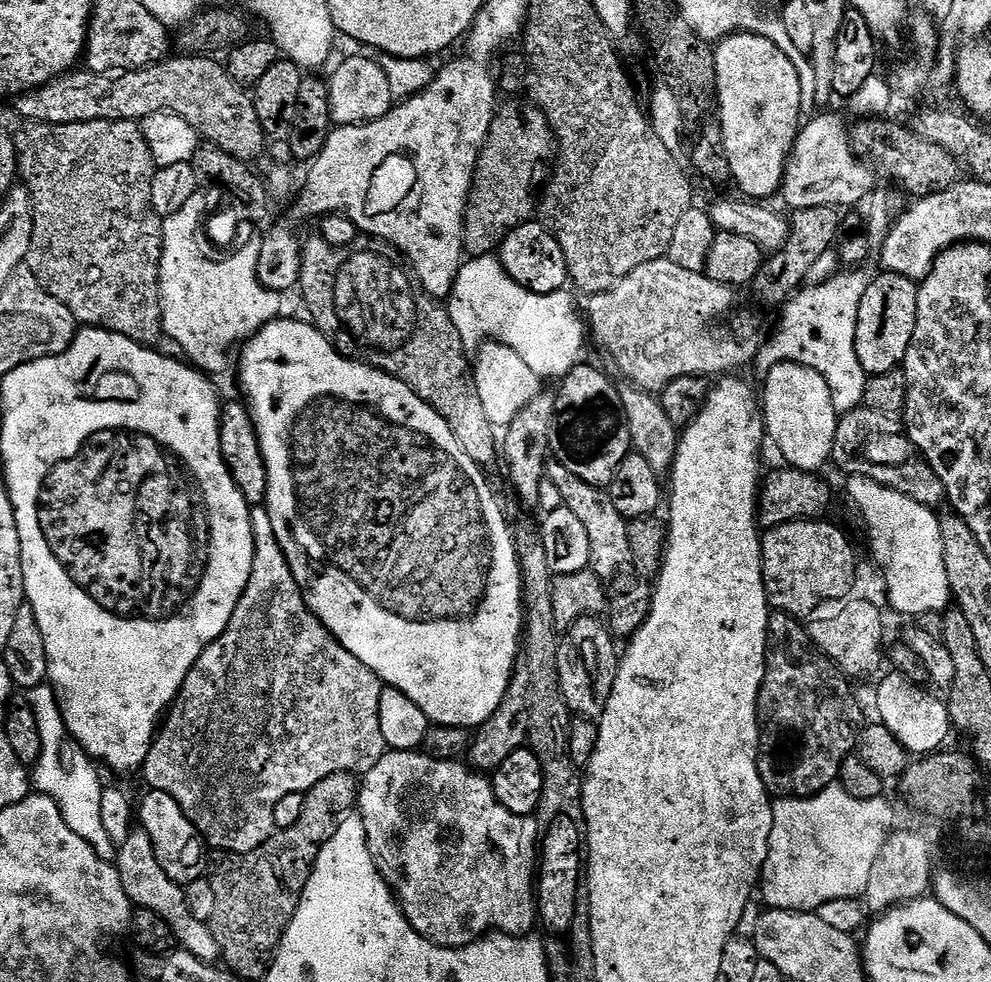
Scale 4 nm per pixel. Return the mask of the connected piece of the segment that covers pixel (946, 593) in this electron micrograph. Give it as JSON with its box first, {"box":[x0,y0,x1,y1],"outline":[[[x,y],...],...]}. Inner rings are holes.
{"box":[852,475,952,618],"outline":[[[857,475],[852,481],[852,496],[864,515],[864,524],[868,527],[868,544],[872,547],[872,556],[877,566],[884,571],[884,584],[888,587],[888,600],[893,610],[909,618],[929,614],[930,611],[943,613],[952,600],[952,588],[948,584],[942,554],[940,516],[933,509],[914,502],[914,498],[896,492],[893,488],[885,488],[883,484],[876,484],[866,476]]]}

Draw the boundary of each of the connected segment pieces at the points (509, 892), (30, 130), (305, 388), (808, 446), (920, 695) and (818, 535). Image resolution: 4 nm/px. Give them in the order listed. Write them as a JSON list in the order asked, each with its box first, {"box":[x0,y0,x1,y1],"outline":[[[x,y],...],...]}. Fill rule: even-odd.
[{"box":[358,750,538,948],"outline":[[[388,750],[369,772],[363,773],[362,783],[358,788],[358,815],[364,823],[366,842],[376,863],[376,869],[396,893],[396,898],[400,901],[400,909],[404,911],[404,917],[410,922],[410,926],[414,926],[414,930],[426,939],[433,940],[435,944],[441,944],[443,948],[465,948],[467,944],[473,944],[489,930],[505,932],[507,936],[527,936],[533,931],[531,928],[538,924],[538,892],[534,887],[538,880],[536,821],[532,816],[510,814],[510,810],[506,810],[506,806],[498,802],[492,789],[492,781],[487,775],[473,770],[467,763],[439,760],[420,750],[411,752]]]},{"box":[16,121,164,346],"outline":[[[79,121],[72,125],[52,125],[39,123],[25,123],[25,128],[16,136],[17,149],[24,150],[24,147],[36,136],[36,160],[28,158],[20,161],[19,179],[23,187],[28,189],[32,199],[32,213],[34,214],[34,234],[30,242],[27,268],[38,278],[38,282],[74,314],[74,318],[81,325],[90,328],[104,328],[114,334],[122,334],[134,342],[145,346],[159,345],[159,340],[164,336],[164,319],[160,313],[160,259],[164,249],[164,221],[155,212],[151,204],[151,182],[154,173],[150,146],[146,146],[146,138],[142,134],[137,121]]]},{"box":[238,319,526,730],"outline":[[[284,319],[271,320],[265,328],[261,328],[259,332],[248,337],[242,348],[244,353],[241,356],[239,353],[238,356],[238,372],[240,368],[240,384],[244,387],[245,396],[243,396],[243,399],[246,401],[248,410],[252,414],[252,421],[258,434],[258,442],[262,446],[262,458],[266,464],[266,474],[268,475],[266,507],[270,514],[270,522],[274,525],[274,534],[282,546],[284,557],[298,582],[300,593],[304,596],[306,606],[332,631],[332,637],[335,640],[339,640],[340,645],[346,650],[350,650],[350,654],[354,654],[354,658],[358,658],[358,662],[362,662],[362,666],[370,666],[370,670],[374,670],[376,677],[387,687],[402,690],[402,694],[406,694],[406,698],[414,701],[428,715],[428,719],[433,725],[445,724],[446,726],[458,726],[469,730],[475,729],[477,726],[485,724],[494,714],[494,710],[498,710],[498,706],[508,689],[508,684],[512,680],[512,671],[515,670],[518,657],[522,652],[522,637],[526,619],[524,611],[524,577],[520,574],[520,563],[516,557],[516,542],[513,529],[510,527],[510,524],[508,528],[508,520],[504,517],[504,512],[500,509],[500,504],[496,501],[496,496],[492,493],[492,488],[488,485],[487,478],[484,477],[485,469],[481,465],[476,464],[474,458],[470,458],[470,454],[466,454],[466,450],[462,450],[462,446],[458,446],[458,438],[454,438],[454,434],[450,430],[446,418],[442,418],[442,414],[434,411],[421,396],[414,394],[414,390],[410,390],[410,386],[403,384],[397,376],[390,375],[383,368],[373,368],[371,364],[361,364],[359,360],[349,360],[347,356],[341,356],[315,324],[311,322],[303,324],[300,320]]]},{"box":[762,364,837,473],"outline":[[[780,364],[774,366],[767,375],[763,377],[764,396],[762,392],[762,411],[764,413],[764,426],[767,439],[776,443],[778,451],[784,455],[783,463],[804,472],[819,473],[820,467],[826,465],[832,458],[832,447],[834,446],[834,434],[836,433],[837,412],[834,402],[831,401],[830,386],[826,384],[825,378],[820,373],[808,369],[804,365]]]},{"box":[876,674,953,754],"outline":[[[891,674],[876,688],[876,712],[879,723],[884,724],[906,746],[909,754],[931,754],[943,749],[948,740],[948,731],[953,731],[952,717],[943,699],[923,692],[919,683],[903,674]]]},{"box":[760,519,856,618],"outline":[[[805,519],[779,524],[777,528],[763,533],[760,549],[764,563],[764,585],[768,591],[768,603],[775,611],[786,612],[789,616],[807,618],[822,602],[842,600],[849,595],[852,579],[856,576],[856,556],[852,544],[840,528],[826,523],[823,519]]]}]

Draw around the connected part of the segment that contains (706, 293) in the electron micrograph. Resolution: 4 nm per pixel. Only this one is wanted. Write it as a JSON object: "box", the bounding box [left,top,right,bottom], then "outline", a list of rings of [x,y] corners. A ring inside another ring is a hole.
{"box":[587,259,762,394],"outline":[[[670,259],[646,262],[610,290],[587,297],[591,343],[604,348],[629,385],[653,394],[674,378],[735,373],[735,368],[749,367],[755,361],[762,337],[756,320],[734,328],[716,324],[731,310],[736,300],[732,292],[729,285],[714,282],[703,271],[684,270]]]}

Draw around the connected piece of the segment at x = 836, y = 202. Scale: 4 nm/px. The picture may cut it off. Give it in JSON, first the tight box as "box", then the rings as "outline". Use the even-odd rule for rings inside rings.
{"box":[782,114,878,210],"outline":[[[816,114],[812,120],[803,125],[800,133],[796,135],[796,144],[792,148],[792,155],[784,165],[782,177],[782,197],[789,204],[789,209],[795,210],[806,207],[826,207],[828,205],[841,206],[840,204],[860,204],[872,192],[878,176],[865,161],[857,156],[852,148],[849,125],[844,125],[840,116],[820,116]]]}

